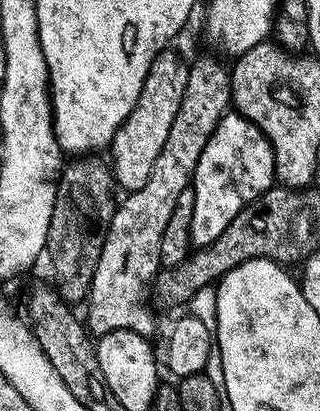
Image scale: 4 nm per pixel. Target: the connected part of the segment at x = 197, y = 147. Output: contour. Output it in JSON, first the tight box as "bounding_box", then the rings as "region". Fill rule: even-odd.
{"bounding_box":[84,55,231,338],"region":[[[202,55],[190,63],[188,86],[184,88],[184,101],[180,101],[180,110],[172,121],[172,129],[168,129],[168,141],[164,141],[164,149],[160,149],[160,157],[156,157],[156,165],[152,165],[152,173],[148,181],[139,191],[131,191],[126,200],[119,202],[114,208],[114,216],[106,229],[106,240],[96,265],[96,273],[92,277],[92,285],[86,298],[86,315],[84,324],[91,336],[101,338],[112,331],[131,331],[137,335],[153,336],[154,315],[150,312],[148,292],[154,278],[160,270],[160,241],[164,237],[164,229],[168,229],[168,217],[172,217],[172,209],[176,209],[176,201],[184,189],[191,186],[194,170],[200,161],[200,153],[204,153],[204,145],[208,145],[208,137],[216,129],[223,115],[231,106],[230,67],[210,55]]]}

